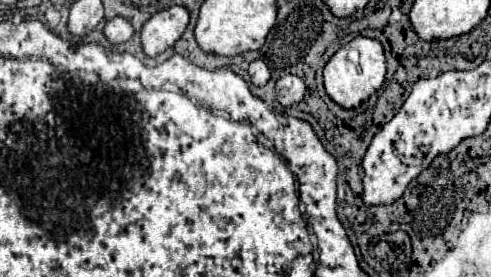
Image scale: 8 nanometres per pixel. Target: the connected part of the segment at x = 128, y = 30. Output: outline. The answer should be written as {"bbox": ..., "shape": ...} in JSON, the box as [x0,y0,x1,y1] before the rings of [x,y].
{"bbox":[103,16,135,44],"shape":[[[117,16],[117,18],[113,18],[113,20],[109,20],[105,24],[105,30],[103,32],[105,32],[105,36],[107,36],[107,40],[111,44],[121,44],[121,42],[129,40],[135,30],[133,30],[133,24],[129,20]]]}

